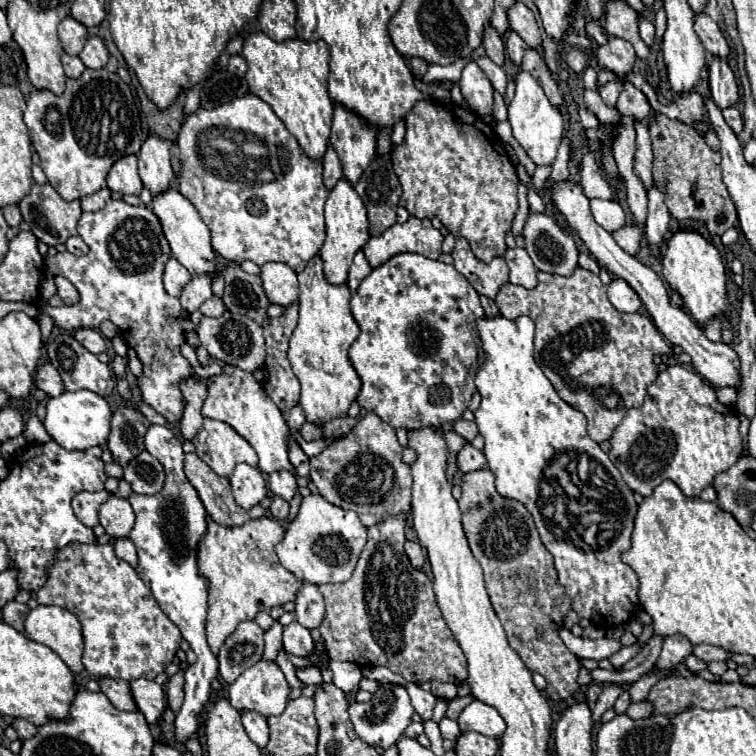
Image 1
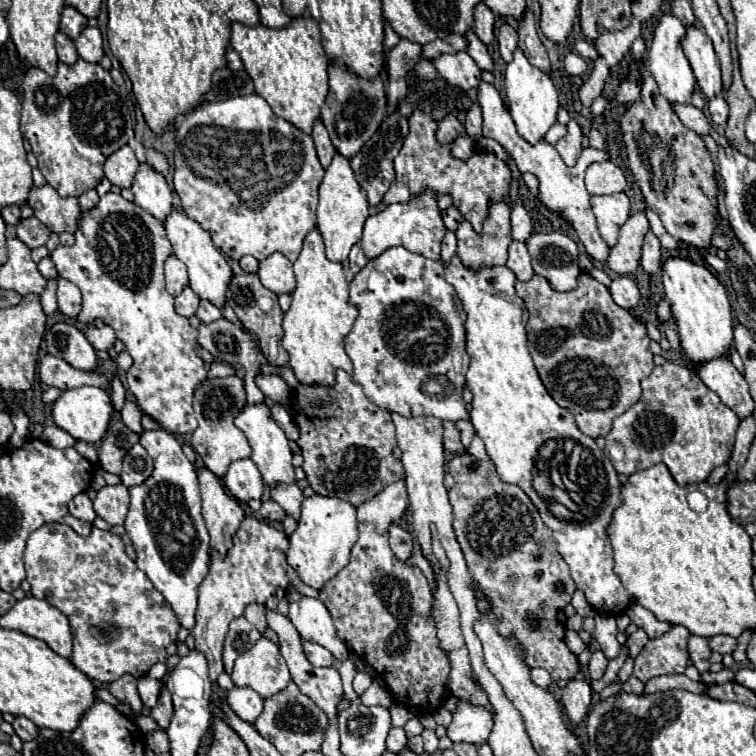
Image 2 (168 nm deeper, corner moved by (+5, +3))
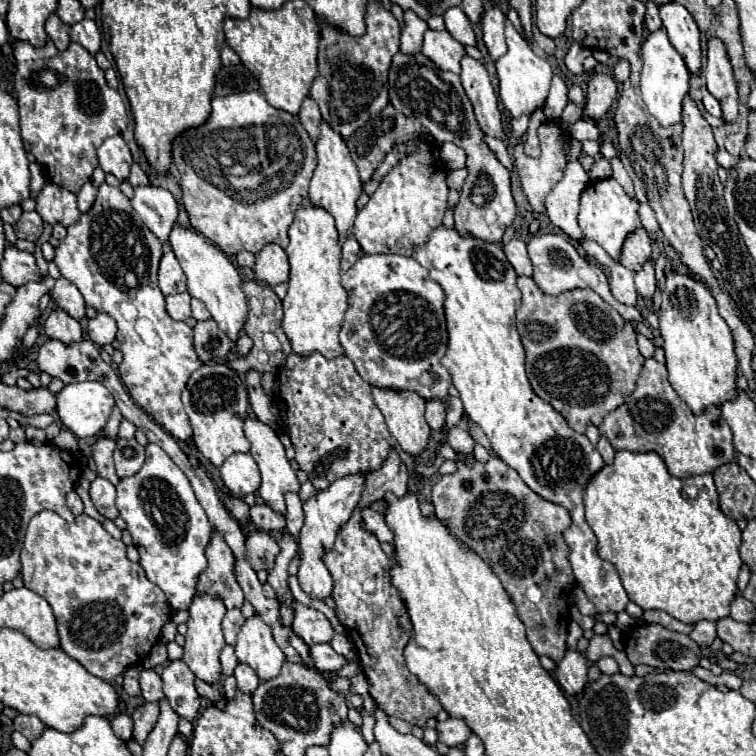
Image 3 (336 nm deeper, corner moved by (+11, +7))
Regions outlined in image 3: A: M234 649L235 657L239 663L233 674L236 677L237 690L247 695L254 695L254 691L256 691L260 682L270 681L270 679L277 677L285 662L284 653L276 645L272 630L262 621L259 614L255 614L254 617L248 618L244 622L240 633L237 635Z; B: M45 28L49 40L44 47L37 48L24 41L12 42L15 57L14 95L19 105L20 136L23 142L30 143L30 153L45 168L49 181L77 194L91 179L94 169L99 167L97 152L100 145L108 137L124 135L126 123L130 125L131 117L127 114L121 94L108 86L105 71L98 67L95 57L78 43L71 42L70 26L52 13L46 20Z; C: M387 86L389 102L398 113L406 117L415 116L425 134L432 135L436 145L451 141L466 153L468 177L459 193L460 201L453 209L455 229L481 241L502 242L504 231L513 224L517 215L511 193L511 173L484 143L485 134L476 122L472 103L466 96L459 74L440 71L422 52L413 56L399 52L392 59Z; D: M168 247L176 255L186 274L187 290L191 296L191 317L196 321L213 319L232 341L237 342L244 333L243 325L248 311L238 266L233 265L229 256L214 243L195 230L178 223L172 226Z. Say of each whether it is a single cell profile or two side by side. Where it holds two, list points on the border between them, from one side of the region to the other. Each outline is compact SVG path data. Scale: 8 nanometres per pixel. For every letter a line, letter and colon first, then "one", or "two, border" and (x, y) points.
A: two, border (239, 663), (249, 665), (260, 681)
B: two, border (49, 40), (60, 50), (66, 48), (71, 42)
C: one
D: two, border (191, 298), (197, 298), (205, 306), (211, 317)

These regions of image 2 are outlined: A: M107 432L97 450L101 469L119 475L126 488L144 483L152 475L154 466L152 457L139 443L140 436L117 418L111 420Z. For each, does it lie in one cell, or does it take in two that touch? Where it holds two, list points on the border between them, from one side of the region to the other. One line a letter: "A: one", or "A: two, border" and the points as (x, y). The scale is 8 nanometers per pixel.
A: two, border (138, 442), (123, 456), (119, 474)

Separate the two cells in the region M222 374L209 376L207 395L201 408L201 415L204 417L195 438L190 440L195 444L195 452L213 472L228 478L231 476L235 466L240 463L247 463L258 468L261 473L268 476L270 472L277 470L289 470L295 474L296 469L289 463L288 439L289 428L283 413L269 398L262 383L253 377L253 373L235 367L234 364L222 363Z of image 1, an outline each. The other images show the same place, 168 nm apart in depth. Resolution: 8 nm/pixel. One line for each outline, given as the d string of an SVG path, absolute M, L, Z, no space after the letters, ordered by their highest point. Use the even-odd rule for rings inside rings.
M222 363L221 368L222 374L209 376L201 415L229 424L239 436L245 438L255 449L258 469L265 476L277 470L289 470L295 474L296 469L289 463L288 457L289 428L286 417L252 372L235 367L234 364Z
M204 417L202 425L200 425L195 438L190 440L195 444L195 452L213 472L228 478L231 476L235 466L240 463L247 463L250 466L258 468L258 456L251 444L242 436L239 436L229 424Z

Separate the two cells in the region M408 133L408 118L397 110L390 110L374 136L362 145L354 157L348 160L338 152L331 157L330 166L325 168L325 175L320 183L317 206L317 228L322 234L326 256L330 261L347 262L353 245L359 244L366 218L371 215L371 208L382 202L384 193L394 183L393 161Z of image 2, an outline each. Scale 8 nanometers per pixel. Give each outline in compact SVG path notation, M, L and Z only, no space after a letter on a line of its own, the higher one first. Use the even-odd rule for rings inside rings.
M390 110L382 123L378 126L374 136L370 137L362 148L355 153L354 157L349 159L350 165L354 170L358 183L363 187L367 194L367 199L371 208L374 208L380 202L384 193L390 185L394 183L395 172L393 161L404 144L406 136L409 133L409 122L407 117L403 117L397 110Z
M335 152L331 157L330 166L325 168L325 175L319 187L317 206L317 228L324 240L326 256L330 261L347 262L353 245L359 244L362 238L366 218L371 215L371 206L366 191L358 183L350 161L344 155Z

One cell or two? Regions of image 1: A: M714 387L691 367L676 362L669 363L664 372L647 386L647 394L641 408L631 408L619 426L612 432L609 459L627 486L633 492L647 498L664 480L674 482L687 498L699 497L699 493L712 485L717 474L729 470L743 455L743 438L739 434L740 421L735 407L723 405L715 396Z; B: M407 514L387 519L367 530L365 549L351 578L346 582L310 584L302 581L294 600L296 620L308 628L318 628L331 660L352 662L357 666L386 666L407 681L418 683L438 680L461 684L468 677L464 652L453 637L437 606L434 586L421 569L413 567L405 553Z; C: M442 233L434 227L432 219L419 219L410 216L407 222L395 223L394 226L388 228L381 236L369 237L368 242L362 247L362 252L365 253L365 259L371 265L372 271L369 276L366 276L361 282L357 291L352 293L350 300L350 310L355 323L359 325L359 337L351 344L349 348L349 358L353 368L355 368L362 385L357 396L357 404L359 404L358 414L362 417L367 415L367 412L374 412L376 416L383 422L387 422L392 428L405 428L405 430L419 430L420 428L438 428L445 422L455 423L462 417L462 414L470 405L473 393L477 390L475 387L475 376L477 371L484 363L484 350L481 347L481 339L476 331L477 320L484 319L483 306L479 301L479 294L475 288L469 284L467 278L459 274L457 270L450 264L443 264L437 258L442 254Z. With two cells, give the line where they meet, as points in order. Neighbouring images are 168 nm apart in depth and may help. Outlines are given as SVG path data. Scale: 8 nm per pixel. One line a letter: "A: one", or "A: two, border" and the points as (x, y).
A: one
B: two, border (318, 586), (325, 606), (323, 617), (318, 627)
C: two, border (436, 259), (420, 253), (405, 251), (393, 255), (372, 269)

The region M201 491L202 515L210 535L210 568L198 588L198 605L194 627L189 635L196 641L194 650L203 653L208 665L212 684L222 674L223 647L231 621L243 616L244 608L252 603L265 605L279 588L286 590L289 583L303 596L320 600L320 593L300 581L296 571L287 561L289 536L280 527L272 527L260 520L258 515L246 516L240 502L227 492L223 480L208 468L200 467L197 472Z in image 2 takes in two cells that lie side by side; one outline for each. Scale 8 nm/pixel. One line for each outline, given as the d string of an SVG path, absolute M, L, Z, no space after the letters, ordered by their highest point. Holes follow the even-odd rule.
M200 467L197 477L202 515L210 535L209 550L224 556L232 548L232 537L245 519L245 512L241 503L227 492L223 480L208 468Z
M258 515L246 516L232 537L232 542L232 548L224 556L217 551L210 551L209 573L198 588L195 623L189 630L189 635L196 641L194 650L206 657L212 684L217 683L218 676L225 670L223 647L230 623L236 617L243 616L247 605L265 605L266 600L276 594L278 587L286 590L289 583L303 596L320 600L320 593L302 583L295 569L288 563L289 536L280 527L272 527L269 522L260 520Z

